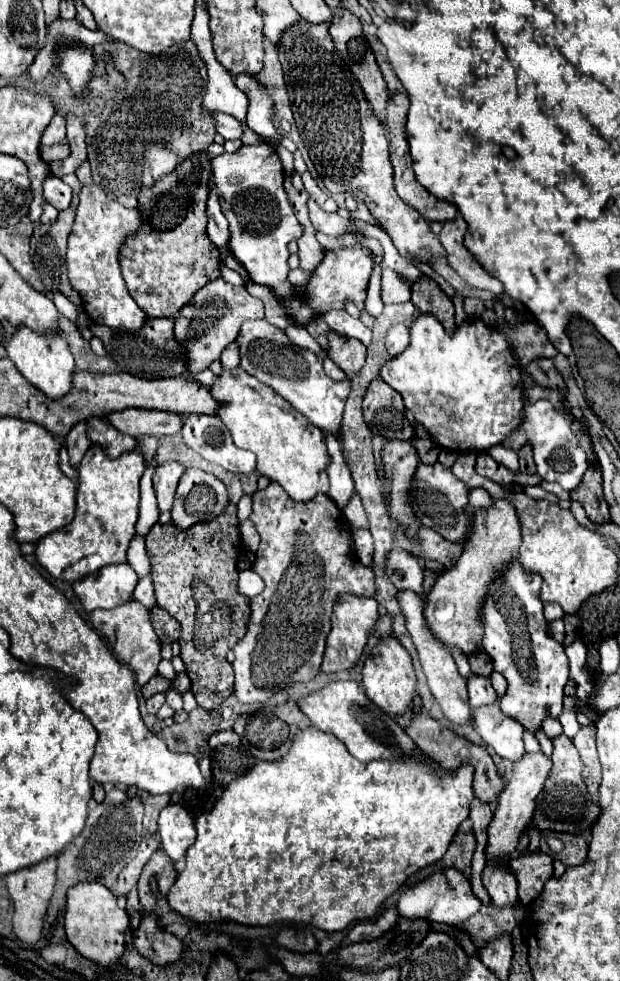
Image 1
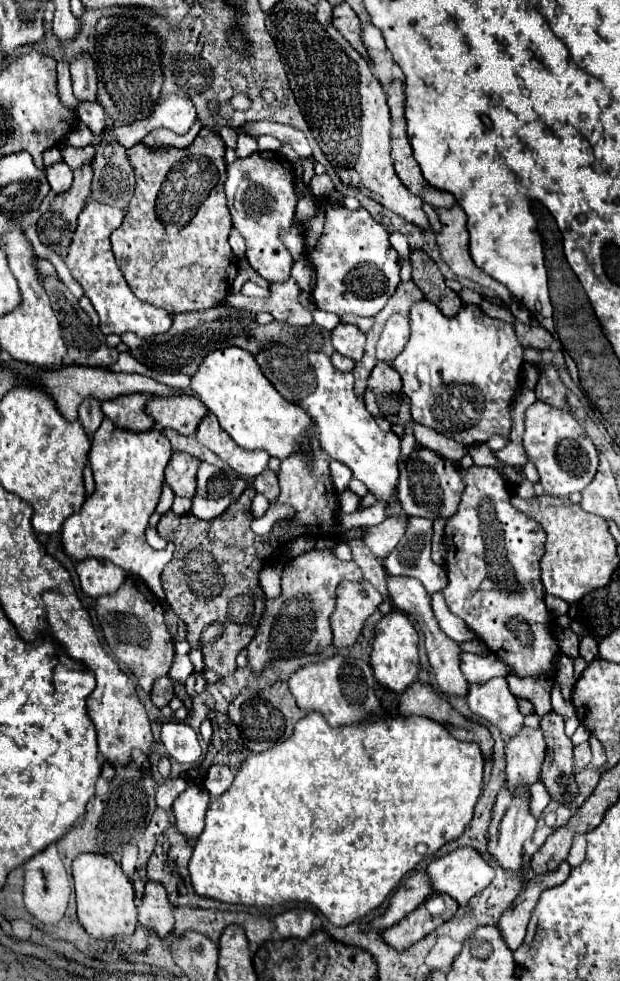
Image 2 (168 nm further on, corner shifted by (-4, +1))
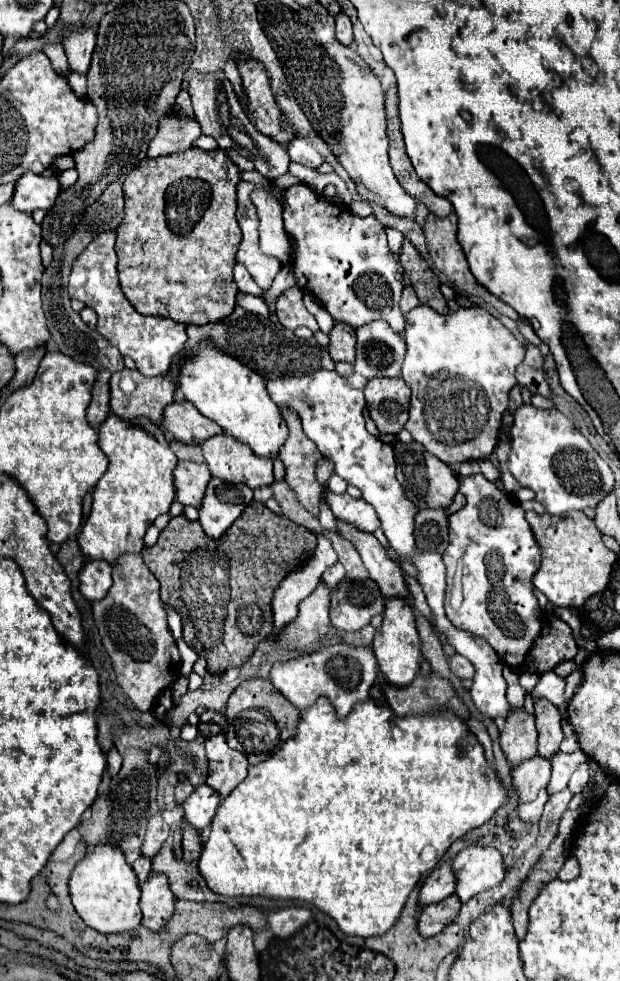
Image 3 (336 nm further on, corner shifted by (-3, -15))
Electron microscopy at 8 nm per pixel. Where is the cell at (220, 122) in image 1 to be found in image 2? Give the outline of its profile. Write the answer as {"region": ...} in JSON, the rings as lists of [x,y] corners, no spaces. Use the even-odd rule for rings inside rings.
{"region":[[[252,122],[244,130],[246,130],[246,134],[252,134],[252,136],[270,134],[270,136],[278,138],[282,144],[290,144],[298,152],[300,158],[312,156],[312,148],[310,148],[306,136],[298,128],[294,128],[294,126],[278,124],[278,122]]]}

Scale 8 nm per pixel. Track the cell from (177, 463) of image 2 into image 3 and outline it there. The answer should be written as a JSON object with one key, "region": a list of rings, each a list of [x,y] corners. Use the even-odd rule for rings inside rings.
{"region":[[[179,462],[175,472],[175,498],[177,502],[181,502],[183,506],[193,506],[199,508],[203,494],[205,494],[205,486],[211,480],[209,468],[207,464],[195,464],[195,462]]]}

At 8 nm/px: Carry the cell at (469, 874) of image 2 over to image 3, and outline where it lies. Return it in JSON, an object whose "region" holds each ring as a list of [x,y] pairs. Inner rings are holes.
{"region":[[[467,846],[453,860],[455,894],[465,904],[473,896],[495,888],[505,876],[503,858],[495,848]]]}

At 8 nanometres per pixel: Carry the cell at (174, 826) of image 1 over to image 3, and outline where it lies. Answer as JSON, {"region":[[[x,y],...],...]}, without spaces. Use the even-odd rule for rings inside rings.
{"region":[[[201,784],[193,790],[193,794],[181,804],[185,810],[185,820],[197,830],[203,832],[207,828],[207,824],[213,820],[217,806],[219,806],[221,798],[215,790],[211,790],[209,786]]]}

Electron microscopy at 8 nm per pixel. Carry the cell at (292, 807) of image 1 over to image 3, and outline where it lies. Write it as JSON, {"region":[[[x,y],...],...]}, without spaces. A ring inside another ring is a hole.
{"region":[[[319,698],[315,706],[303,712],[301,722],[297,726],[297,736],[287,740],[279,752],[275,752],[269,760],[249,766],[247,778],[227,796],[221,800],[215,818],[211,820],[211,836],[205,842],[199,858],[199,874],[207,882],[207,888],[211,892],[221,894],[221,896],[263,896],[263,898],[273,898],[273,900],[287,900],[287,902],[305,902],[315,906],[319,912],[327,914],[333,918],[339,926],[339,930],[345,936],[379,936],[387,932],[409,892],[415,888],[415,884],[421,880],[421,876],[431,870],[435,864],[427,864],[421,860],[421,850],[425,846],[433,846],[437,850],[437,860],[449,850],[449,846],[467,834],[469,830],[485,824],[493,812],[505,802],[507,794],[497,780],[495,770],[485,762],[483,748],[475,734],[471,734],[463,722],[451,714],[451,712],[441,712],[441,714],[431,714],[431,716],[405,716],[399,718],[391,712],[387,706],[377,706],[373,700],[359,702],[353,712],[345,720],[335,718],[335,710],[329,704],[327,698]]]}

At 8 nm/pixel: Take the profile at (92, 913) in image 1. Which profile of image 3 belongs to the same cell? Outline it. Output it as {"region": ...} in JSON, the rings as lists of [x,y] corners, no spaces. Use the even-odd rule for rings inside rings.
{"region":[[[95,846],[73,870],[69,894],[81,920],[99,934],[119,934],[135,930],[141,922],[139,882],[121,850],[113,846]]]}

